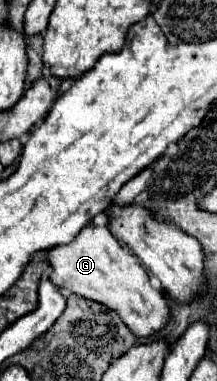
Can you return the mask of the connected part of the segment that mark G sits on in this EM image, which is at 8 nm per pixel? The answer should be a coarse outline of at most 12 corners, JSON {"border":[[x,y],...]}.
{"border":[[106,226],[50,250],[60,290],[114,310],[138,338],[170,320],[164,294]]}

